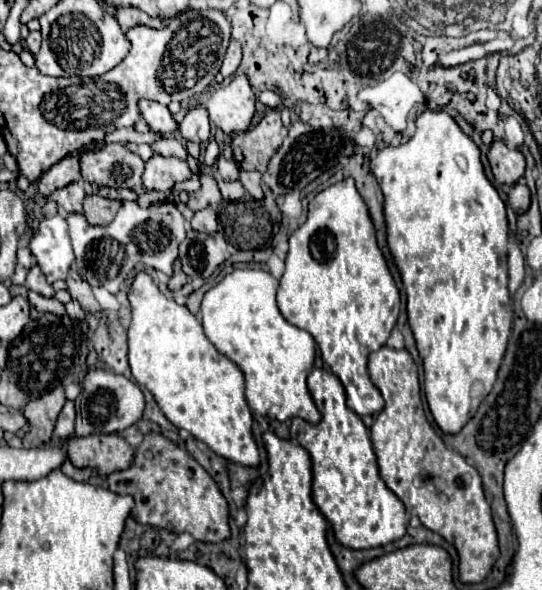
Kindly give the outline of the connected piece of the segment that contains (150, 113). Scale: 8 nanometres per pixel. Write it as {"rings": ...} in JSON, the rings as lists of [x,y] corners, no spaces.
{"rings":[[[141,99],[141,101],[139,101],[139,111],[141,111],[141,119],[143,119],[153,131],[171,133],[171,131],[177,129],[177,123],[173,121],[173,115],[171,115],[169,109],[167,109],[165,105],[161,105],[161,103]]]}

